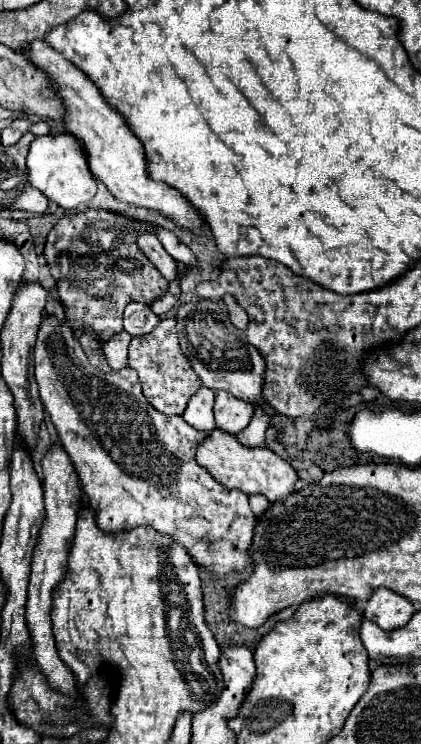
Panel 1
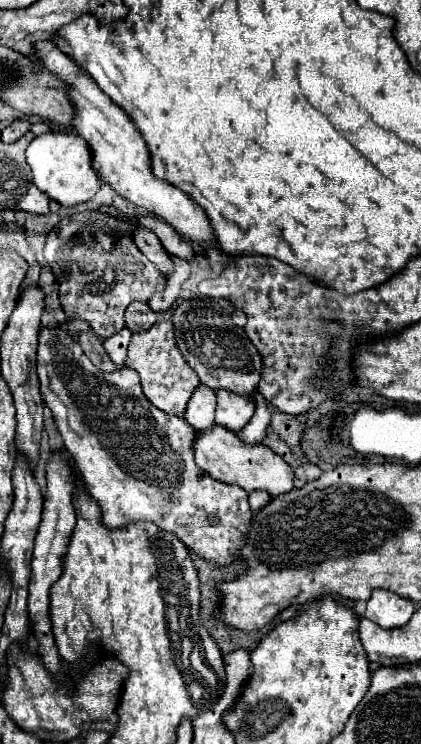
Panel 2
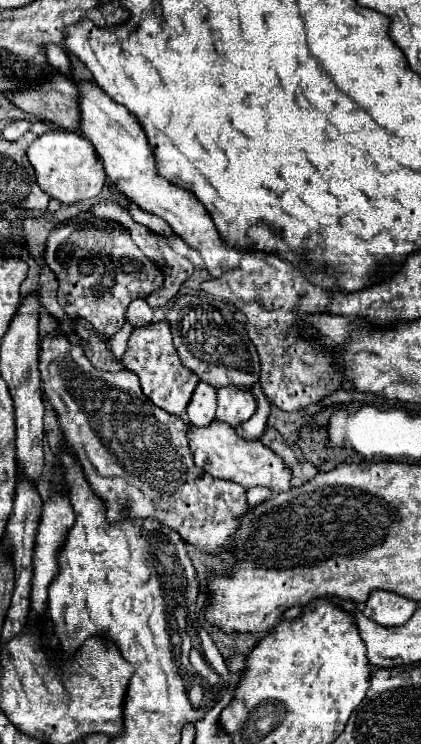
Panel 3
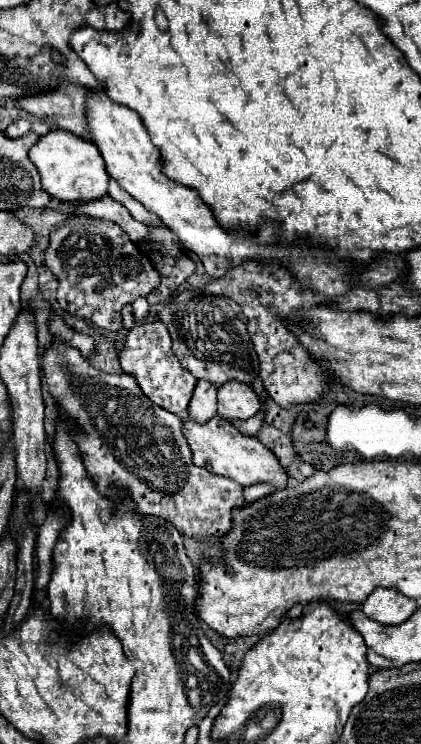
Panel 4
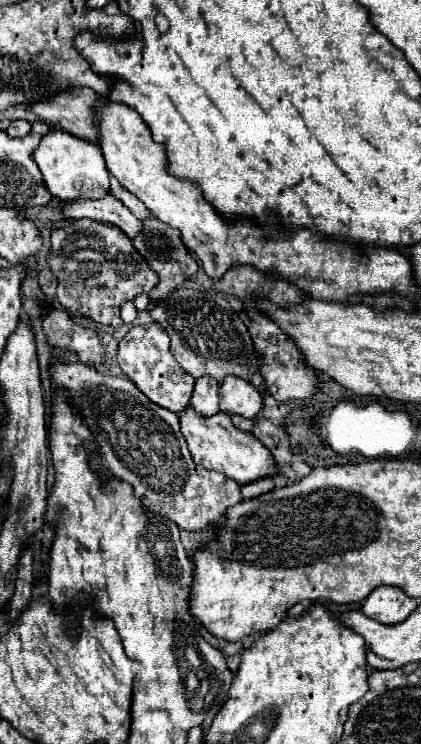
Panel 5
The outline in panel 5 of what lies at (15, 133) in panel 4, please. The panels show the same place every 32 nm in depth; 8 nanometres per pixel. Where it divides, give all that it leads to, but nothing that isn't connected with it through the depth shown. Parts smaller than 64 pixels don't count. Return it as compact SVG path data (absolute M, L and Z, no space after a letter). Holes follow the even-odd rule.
M16 120L16 122L12 122L12 124L8 126L8 130L6 130L6 134L12 136L12 138L22 138L22 136L26 136L28 132L30 132L30 122L28 122L28 120Z

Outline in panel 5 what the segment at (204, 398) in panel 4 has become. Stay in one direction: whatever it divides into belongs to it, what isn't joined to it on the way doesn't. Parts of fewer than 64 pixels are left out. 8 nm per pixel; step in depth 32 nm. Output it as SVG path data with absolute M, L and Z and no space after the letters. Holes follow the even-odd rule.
M200 376L196 380L194 392L192 392L192 400L190 406L196 408L198 414L204 416L212 416L218 412L218 402L220 402L220 382L212 376Z

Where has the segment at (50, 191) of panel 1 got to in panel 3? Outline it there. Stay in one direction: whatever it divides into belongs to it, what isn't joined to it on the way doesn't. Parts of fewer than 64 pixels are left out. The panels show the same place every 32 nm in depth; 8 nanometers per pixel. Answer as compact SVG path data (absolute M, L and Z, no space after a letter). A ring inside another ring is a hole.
M50 130L44 136L36 138L28 148L28 160L36 170L36 180L40 188L50 196L60 200L62 204L76 204L82 200L90 200L102 192L106 186L104 168L100 166L100 158L96 150L84 136L68 130Z

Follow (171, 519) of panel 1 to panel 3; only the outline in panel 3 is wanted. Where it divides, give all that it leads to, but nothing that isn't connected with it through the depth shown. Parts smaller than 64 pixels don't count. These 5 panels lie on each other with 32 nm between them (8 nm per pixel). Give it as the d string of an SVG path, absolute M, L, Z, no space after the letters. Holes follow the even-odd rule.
M54 332L50 336L46 336L46 340L40 344L40 376L42 376L42 388L46 392L46 396L50 398L50 404L54 406L56 414L58 414L58 422L60 422L60 428L64 432L64 438L68 442L70 448L74 448L82 468L84 468L84 474L88 478L88 482L92 484L92 490L106 502L106 516L110 522L116 522L120 518L146 518L146 516L152 516L152 518L158 518L164 526L176 530L184 540L196 544L198 548L202 548L204 552L218 552L218 550L226 550L230 548L232 540L230 536L234 534L236 526L238 526L238 518L248 510L248 504L246 504L246 490L240 488L240 484L234 484L230 480L222 480L222 478L214 478L210 476L208 472L204 472L202 468L196 468L196 464L192 462L192 452L190 452L190 446L188 446L188 438L186 438L186 422L180 418L180 416L172 416L160 408L156 408L156 404L152 404L144 394L142 394L142 388L136 380L136 376L128 370L120 370L120 372L102 372L102 370L96 370L90 360L84 356L82 348L80 346L74 346L70 344L60 332Z

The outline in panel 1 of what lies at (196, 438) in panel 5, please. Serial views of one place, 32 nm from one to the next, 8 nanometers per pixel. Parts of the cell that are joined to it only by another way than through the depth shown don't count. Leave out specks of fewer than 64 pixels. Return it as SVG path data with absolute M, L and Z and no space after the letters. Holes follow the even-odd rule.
M220 428L208 432L206 438L200 442L196 462L206 468L220 484L228 488L240 488L246 494L264 494L270 502L284 500L284 496L292 494L298 480L296 470L270 448L246 448L238 442L234 434L228 434Z

